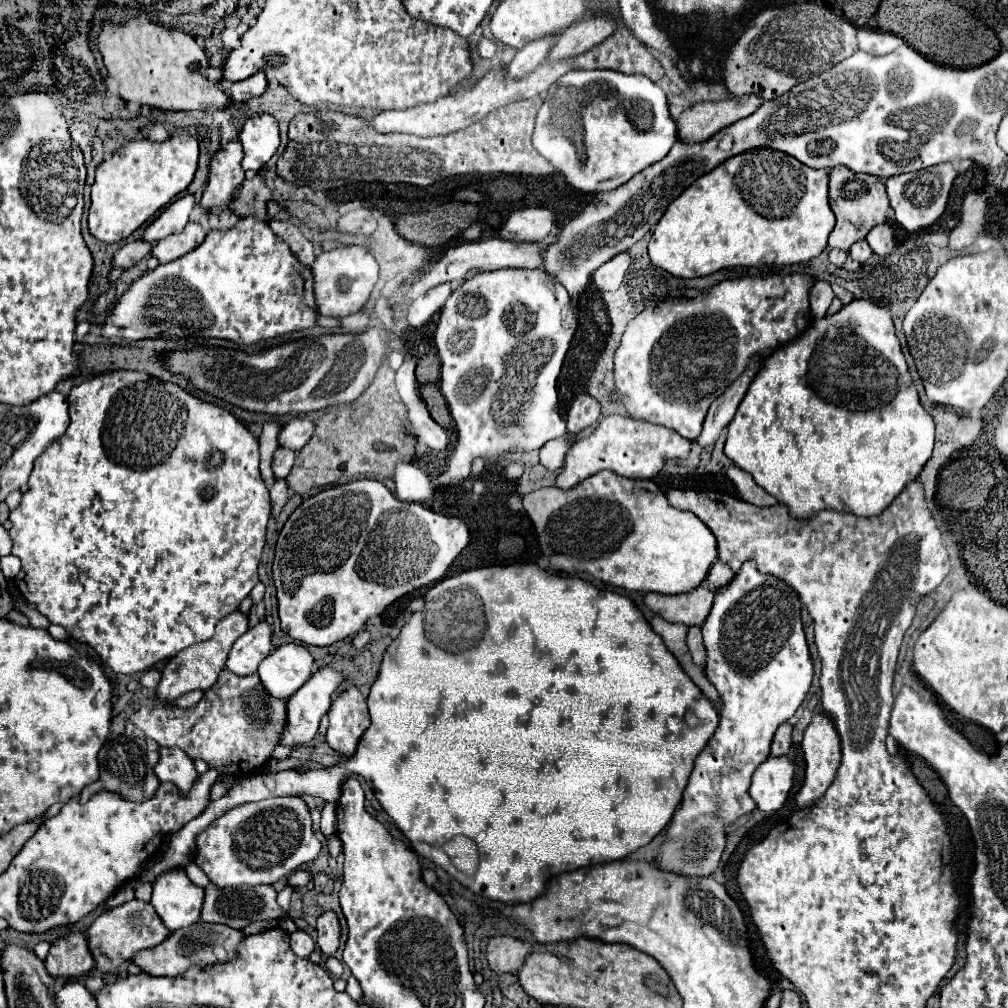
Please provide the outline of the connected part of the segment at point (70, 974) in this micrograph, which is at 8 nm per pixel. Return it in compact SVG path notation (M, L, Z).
M70 932L60 936L50 946L44 966L52 978L60 978L64 982L88 974L94 968L94 958L88 950L86 934Z

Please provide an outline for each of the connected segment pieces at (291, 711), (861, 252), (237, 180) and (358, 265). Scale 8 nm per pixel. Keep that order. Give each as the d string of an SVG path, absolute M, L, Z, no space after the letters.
M324 668L324 670L314 672L312 678L294 696L290 696L290 700L286 702L288 712L286 712L284 730L280 734L280 746L288 746L288 748L296 750L296 748L304 748L304 746L308 746L312 742L312 738L318 732L318 722L328 712L330 702L332 702L332 694L334 694L334 690L338 688L338 684L342 680L344 680L344 676L340 672Z
M860 240L858 244L854 244L850 250L848 250L848 254L850 254L850 258L852 260L856 260L856 262L866 262L870 256L872 256L872 250L870 250L870 246L868 246L868 242L866 240Z
M238 140L226 144L216 152L216 156L210 160L210 172L208 172L208 184L202 194L200 206L206 212L226 208L234 202L236 192L240 184L244 182L244 170L240 166L242 162L242 146Z
M346 246L320 252L310 268L314 276L314 296L318 312L334 318L344 318L362 310L378 280L378 264L364 246Z

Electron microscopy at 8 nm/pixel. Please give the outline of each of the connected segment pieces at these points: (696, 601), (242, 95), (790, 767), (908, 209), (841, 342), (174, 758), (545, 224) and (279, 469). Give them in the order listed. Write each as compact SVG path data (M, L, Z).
M698 586L686 594L646 594L644 604L660 618L668 622L680 622L686 626L702 626L708 618L714 602L714 592Z
M256 72L254 76L246 78L246 80L240 80L240 82L234 82L232 88L230 88L230 98L234 102L246 102L250 98L258 98L266 92L268 88L268 80L262 72Z
M770 756L752 776L750 796L758 810L776 812L784 806L794 786L794 762L786 756Z
M950 162L928 168L926 170L926 182L922 182L922 178L918 178L918 174L900 174L900 176L888 178L886 190L888 190L890 206L896 212L896 222L902 228L906 228L908 232L918 232L922 228L932 226L946 210L946 202L948 202L954 178L956 178L956 170Z
M852 300L850 304L846 304L834 316L826 316L826 318L816 320L798 340L794 340L792 344L780 348L778 352L774 352L772 356L766 358L766 362L762 366L762 372L758 372L758 376L752 380L746 396L740 402L740 408L738 408L734 420L728 424L728 438L726 438L724 454L734 464L738 464L744 472L750 472L752 478L756 480L756 484L762 486L768 494L772 494L780 504L784 504L788 508L790 516L794 516L796 520L808 520L814 514L824 512L824 510L848 512L848 514L854 514L854 516L874 518L874 516L880 516L892 504L892 500L910 482L914 482L920 476L924 464L932 456L934 436L936 436L934 420L922 408L922 404L918 400L918 392L912 384L908 364L906 364L904 354L900 350L900 342L896 338L890 312L886 308L876 306L870 300Z
M160 748L160 762L154 768L160 782L172 782L182 796L186 796L198 780L194 760L180 748Z
M522 208L510 214L496 236L508 242L540 242L552 232L554 214L548 208Z
M278 448L274 452L274 460L272 460L272 470L274 470L274 476L276 478L286 478L290 474L290 468L294 464L294 458L296 458L296 452L292 450L286 450L286 448Z

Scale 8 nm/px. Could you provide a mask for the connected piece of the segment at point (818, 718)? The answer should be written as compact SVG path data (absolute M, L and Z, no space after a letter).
M814 714L810 726L804 732L804 740L802 740L802 750L804 750L804 758L806 758L806 780L802 790L796 794L796 804L798 808L808 808L814 806L824 792L832 786L832 780L836 778L840 760L842 760L842 742L840 742L840 734L834 726L834 720L826 714Z

